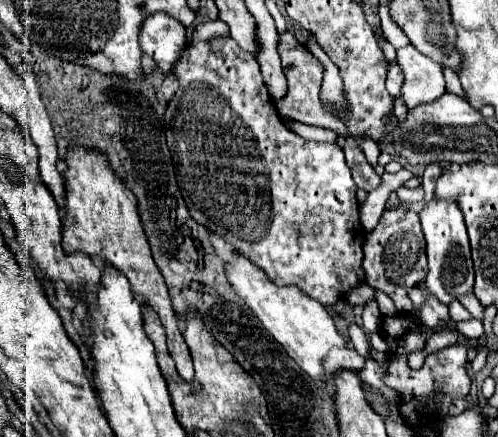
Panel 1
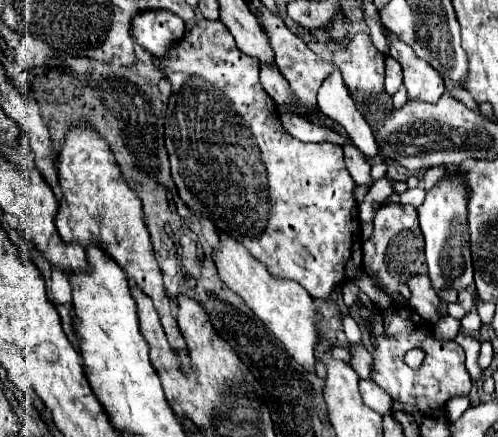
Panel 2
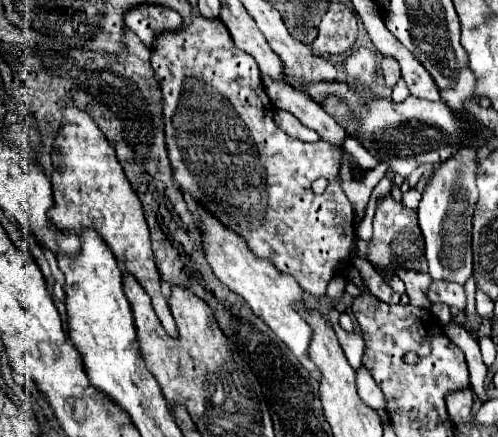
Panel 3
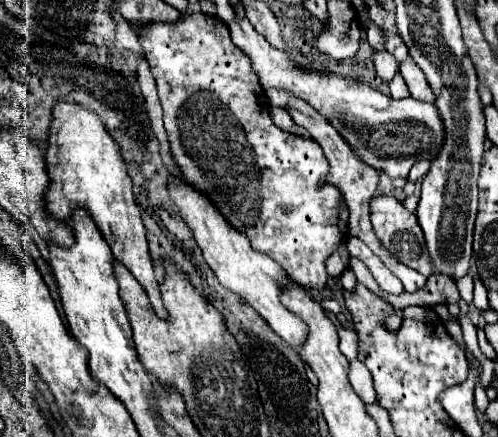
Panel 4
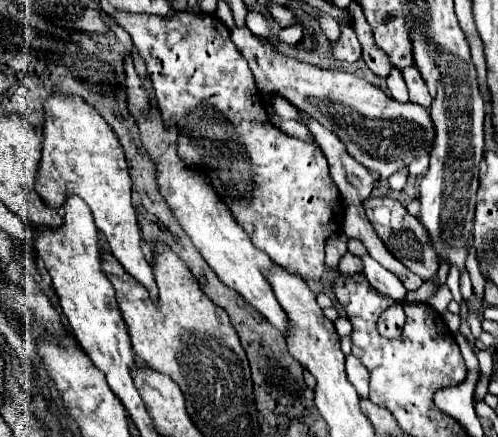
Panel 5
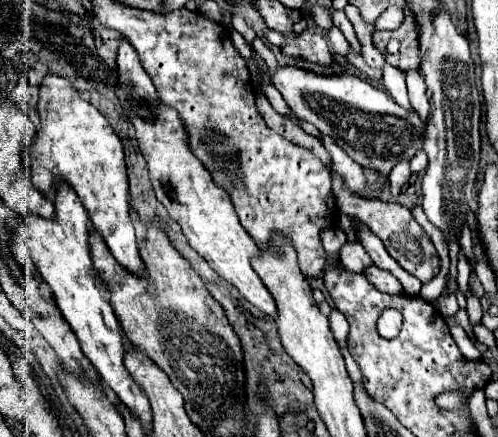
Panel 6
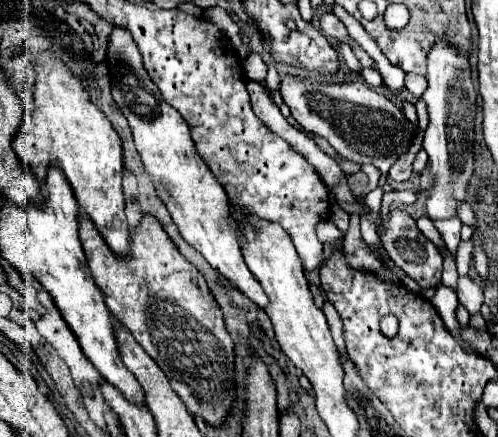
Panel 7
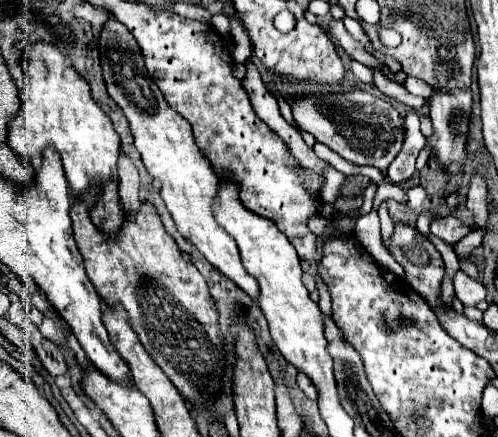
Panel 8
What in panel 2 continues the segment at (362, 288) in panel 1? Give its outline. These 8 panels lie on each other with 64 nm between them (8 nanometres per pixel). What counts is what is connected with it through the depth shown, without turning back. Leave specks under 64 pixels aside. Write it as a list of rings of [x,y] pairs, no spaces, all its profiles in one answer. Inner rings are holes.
[[[347,282],[343,285],[343,302],[347,307],[351,307],[358,302],[358,293],[357,286],[352,282]]]

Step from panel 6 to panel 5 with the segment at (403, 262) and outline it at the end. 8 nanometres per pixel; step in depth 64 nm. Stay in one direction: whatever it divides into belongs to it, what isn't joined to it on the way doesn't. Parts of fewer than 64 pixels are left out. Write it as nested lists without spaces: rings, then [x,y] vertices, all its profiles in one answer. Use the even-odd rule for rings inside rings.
[[[380,196],[380,198],[368,198],[364,202],[366,208],[366,216],[372,222],[376,234],[382,238],[382,242],[386,244],[386,248],[406,266],[410,268],[414,274],[418,274],[422,280],[430,280],[436,272],[438,272],[438,256],[430,246],[430,238],[428,232],[424,230],[424,226],[418,222],[418,218],[414,218],[398,200],[388,198],[388,196]]]

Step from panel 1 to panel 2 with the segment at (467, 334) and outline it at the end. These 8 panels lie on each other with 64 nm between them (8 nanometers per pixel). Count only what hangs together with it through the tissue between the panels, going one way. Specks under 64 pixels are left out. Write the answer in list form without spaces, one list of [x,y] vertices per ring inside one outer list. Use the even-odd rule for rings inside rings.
[[[476,310],[468,312],[468,314],[460,320],[460,324],[462,324],[462,332],[466,332],[466,334],[470,334],[470,336],[478,336],[478,334],[480,334],[482,322],[480,322],[480,316],[478,316]]]

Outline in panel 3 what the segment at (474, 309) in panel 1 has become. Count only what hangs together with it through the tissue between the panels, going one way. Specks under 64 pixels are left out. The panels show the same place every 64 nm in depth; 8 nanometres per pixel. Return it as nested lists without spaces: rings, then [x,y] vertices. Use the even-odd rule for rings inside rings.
[[[434,282],[428,292],[432,302],[444,302],[448,306],[458,306],[460,310],[466,308],[466,296],[464,288],[452,282]]]

